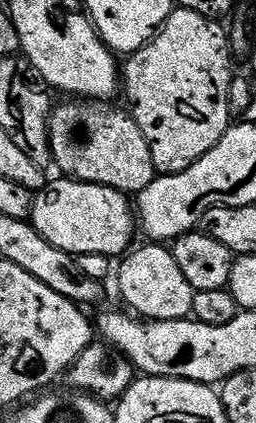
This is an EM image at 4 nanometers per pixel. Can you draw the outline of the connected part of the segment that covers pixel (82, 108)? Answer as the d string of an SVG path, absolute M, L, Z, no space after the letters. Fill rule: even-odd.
M105 101L55 103L50 109L50 159L63 177L112 186L127 194L137 194L155 178L148 142L130 117L129 111L113 108Z

